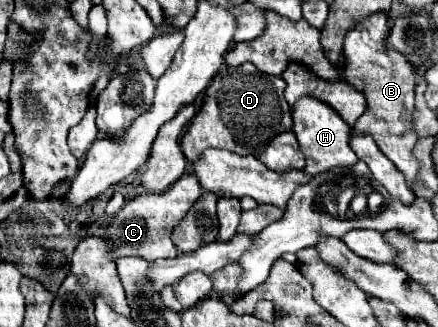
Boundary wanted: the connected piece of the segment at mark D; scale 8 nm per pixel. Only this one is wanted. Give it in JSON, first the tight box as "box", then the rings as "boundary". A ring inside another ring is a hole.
{"box":[182,64,292,162],"boundary":[[[252,64],[222,68],[206,88],[202,108],[182,138],[182,152],[188,162],[198,162],[206,148],[222,148],[242,156],[262,154],[278,134],[292,130],[292,114],[284,100],[284,86],[286,82],[280,76],[262,74]]]}

